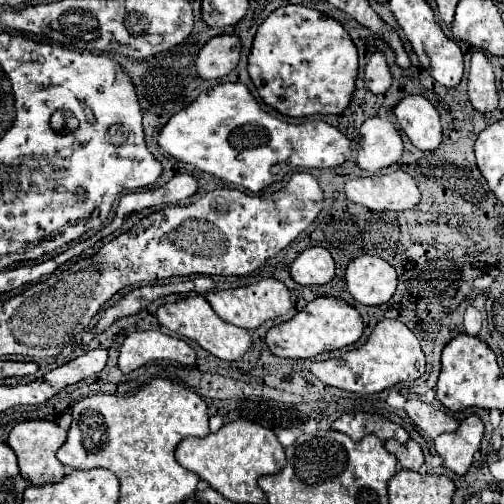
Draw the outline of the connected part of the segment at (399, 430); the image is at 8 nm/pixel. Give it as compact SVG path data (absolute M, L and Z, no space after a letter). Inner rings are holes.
M371 413L341 415L339 419L333 421L331 429L349 435L353 441L361 441L369 433L377 435L381 441L387 441L387 439L395 439L399 443L409 441L409 435L401 425L395 425L389 419L385 419L381 415L371 415Z

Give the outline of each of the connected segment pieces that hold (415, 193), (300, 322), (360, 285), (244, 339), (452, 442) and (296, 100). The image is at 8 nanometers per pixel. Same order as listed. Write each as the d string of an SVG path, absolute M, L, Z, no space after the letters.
M401 169L387 175L351 179L345 185L345 195L371 211L407 211L421 201L421 191L413 177Z
M317 297L303 311L299 311L291 321L271 327L265 335L269 351L277 357L291 359L311 359L323 351L335 351L345 345L359 341L363 335L363 319L359 311L343 299L337 297Z
M361 255L347 267L347 289L363 305L387 303L397 287L397 273L381 257Z
M195 295L195 297L187 297L181 299L177 303L169 303L169 305L161 305L157 311L157 319L163 327L199 343L205 351L209 351L211 355L223 359L223 361L237 361L241 355L245 355L245 351L251 347L251 335L247 329L229 325L227 321L223 321L207 303L207 299L203 295Z
M469 415L457 431L443 433L435 439L435 451L443 457L445 467L455 471L457 475L465 475L473 463L473 455L477 453L483 439L483 423L477 415Z
M285 5L275 9L257 29L253 39L253 49L249 55L249 75L261 95L261 99L289 117L309 117L309 115L339 115L343 113L353 97L357 79L357 47L353 45L349 33L339 21L309 9L305 5Z

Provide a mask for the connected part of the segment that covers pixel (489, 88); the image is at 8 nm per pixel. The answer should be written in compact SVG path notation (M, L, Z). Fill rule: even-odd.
M477 51L471 57L469 67L469 99L479 113L491 113L499 107L495 73L485 53Z

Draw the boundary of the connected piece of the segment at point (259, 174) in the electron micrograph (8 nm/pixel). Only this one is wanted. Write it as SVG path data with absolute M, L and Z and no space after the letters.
M219 83L175 113L159 133L159 145L175 159L223 181L259 193L293 169L339 167L351 159L349 139L323 121L287 123L261 109L243 83Z

